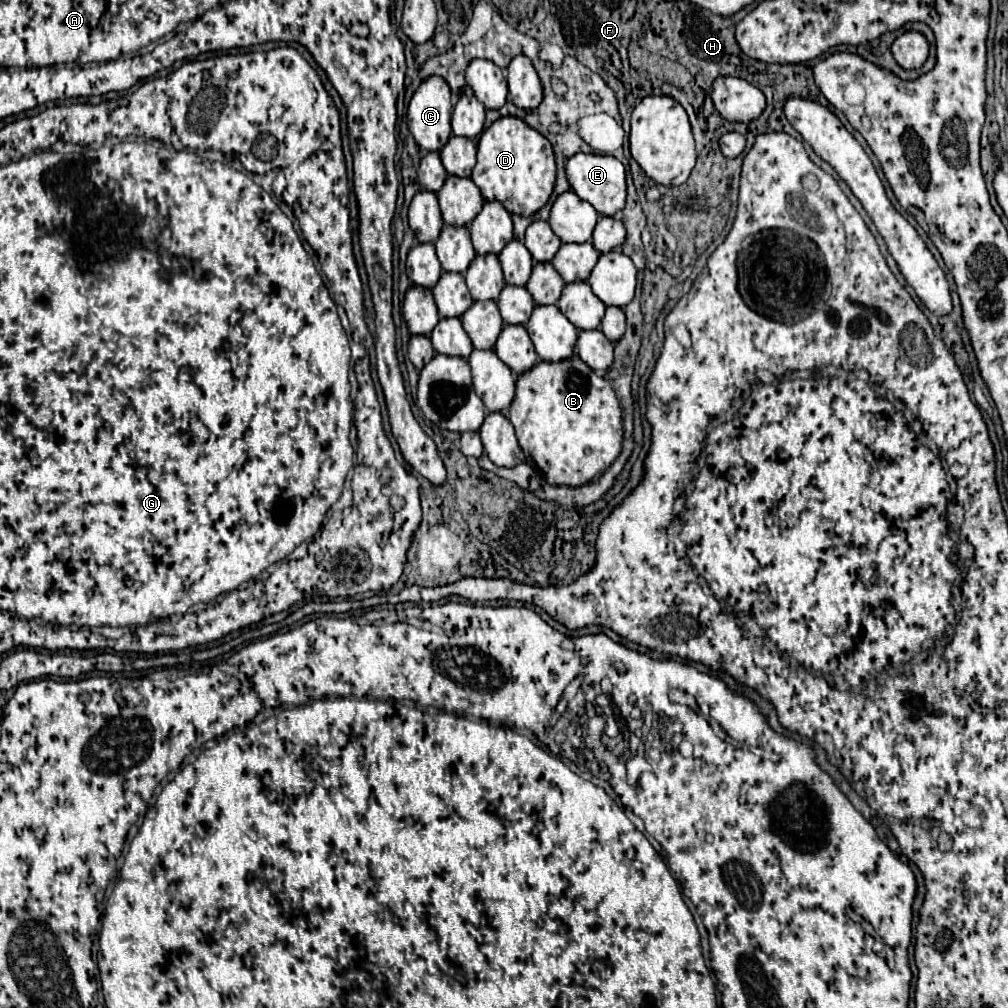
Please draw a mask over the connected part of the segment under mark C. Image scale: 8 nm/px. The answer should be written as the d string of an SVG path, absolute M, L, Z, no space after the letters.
M431 75L427 79L421 81L421 85L417 87L417 91L411 97L409 109L407 109L407 123L409 123L409 131L415 137L415 143L423 149L423 151L439 151L445 141L451 137L451 89L447 85L447 81L439 75Z

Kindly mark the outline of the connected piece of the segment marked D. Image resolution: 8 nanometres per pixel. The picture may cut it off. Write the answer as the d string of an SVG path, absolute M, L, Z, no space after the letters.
M505 115L493 121L479 139L477 165L473 167L471 179L481 189L485 201L501 201L509 213L533 215L551 197L555 185L555 153L537 129L527 125L523 119Z

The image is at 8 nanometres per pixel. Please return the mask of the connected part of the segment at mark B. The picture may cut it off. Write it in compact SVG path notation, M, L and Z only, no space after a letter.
M577 355L555 363L539 361L535 367L521 373L515 383L515 397L507 409L507 417L515 427L523 453L533 459L537 469L551 485L581 485L581 481L593 481L593 477L597 477L605 465L611 465L621 451L621 415L623 411L611 383L599 377Z

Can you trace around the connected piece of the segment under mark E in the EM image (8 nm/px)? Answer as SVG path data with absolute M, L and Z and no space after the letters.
M577 153L573 155L567 165L567 177L571 183L571 189L583 199L589 201L597 213L601 215L615 215L625 207L627 187L625 187L625 167L619 159L611 155L595 155L595 153Z

